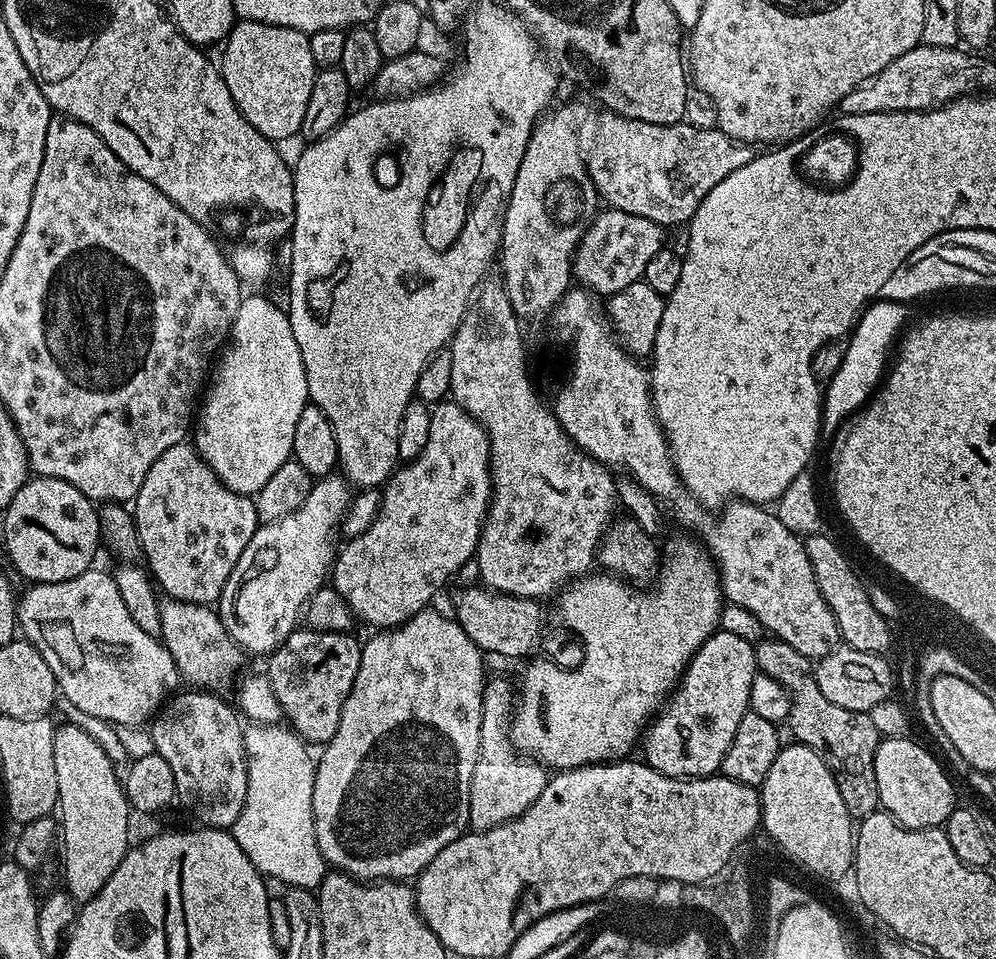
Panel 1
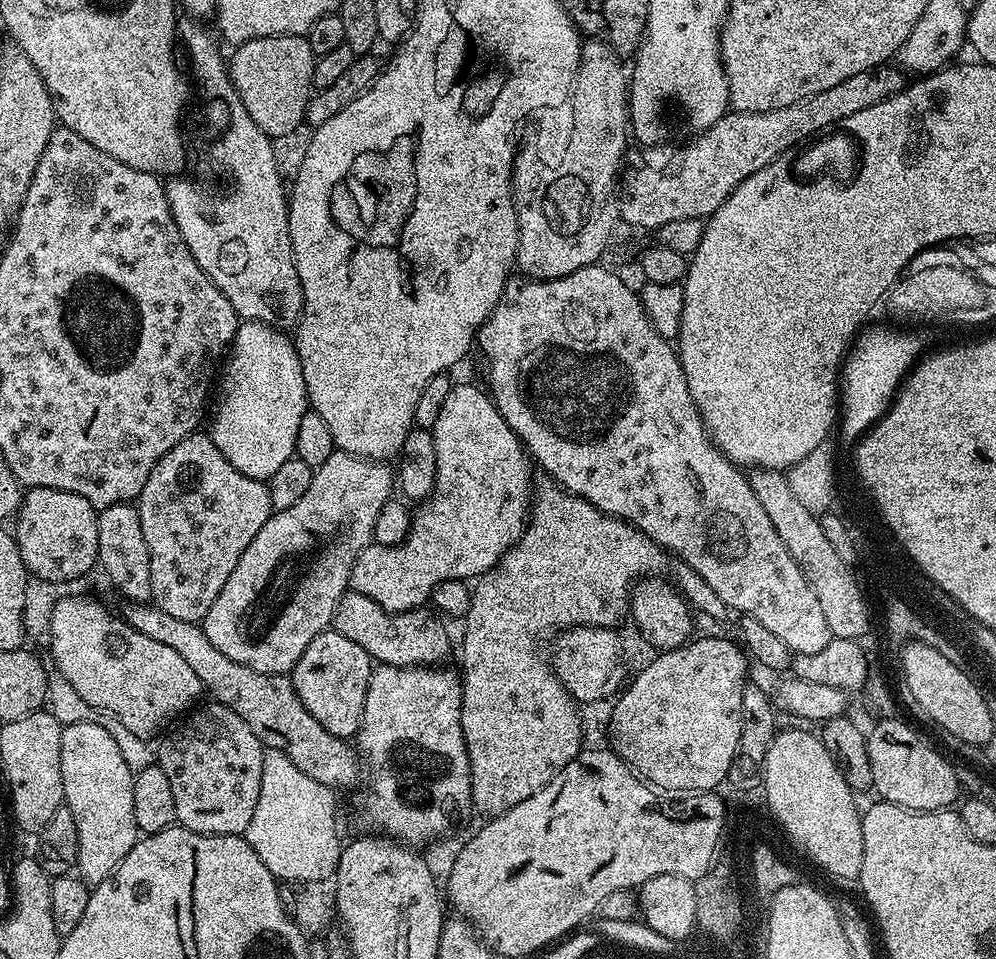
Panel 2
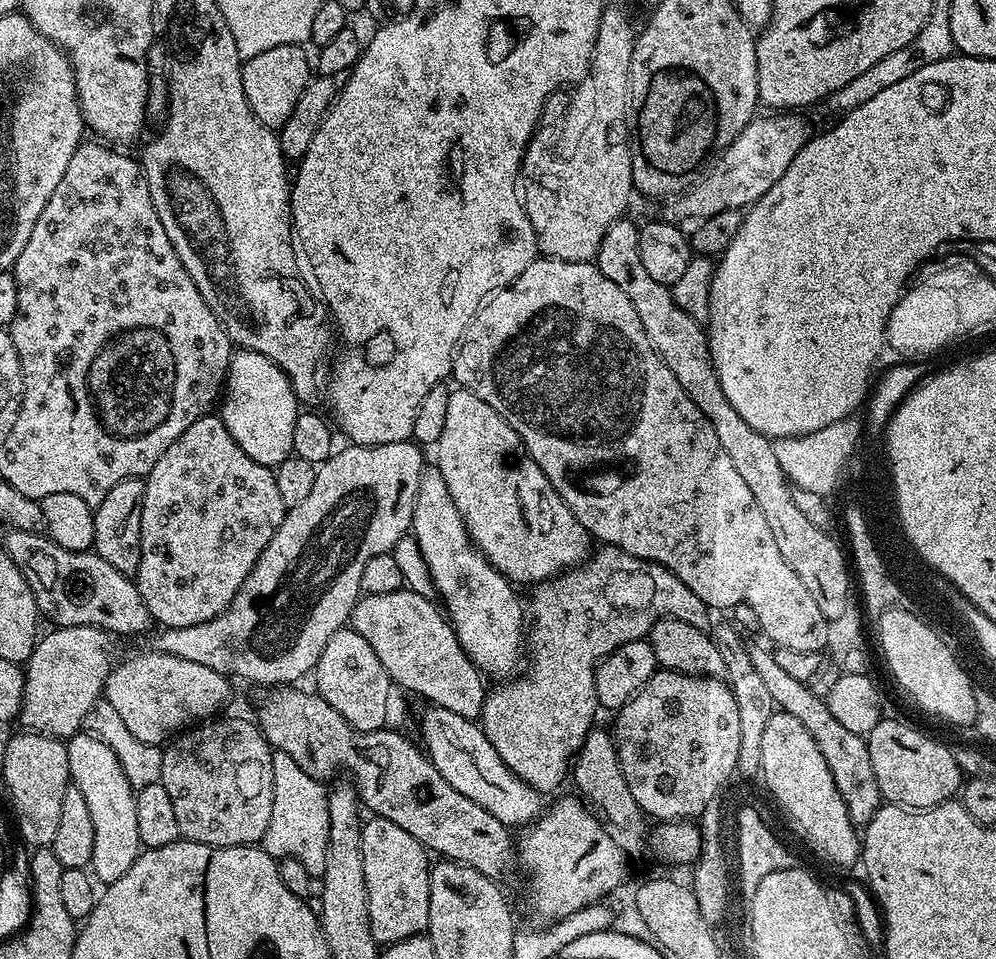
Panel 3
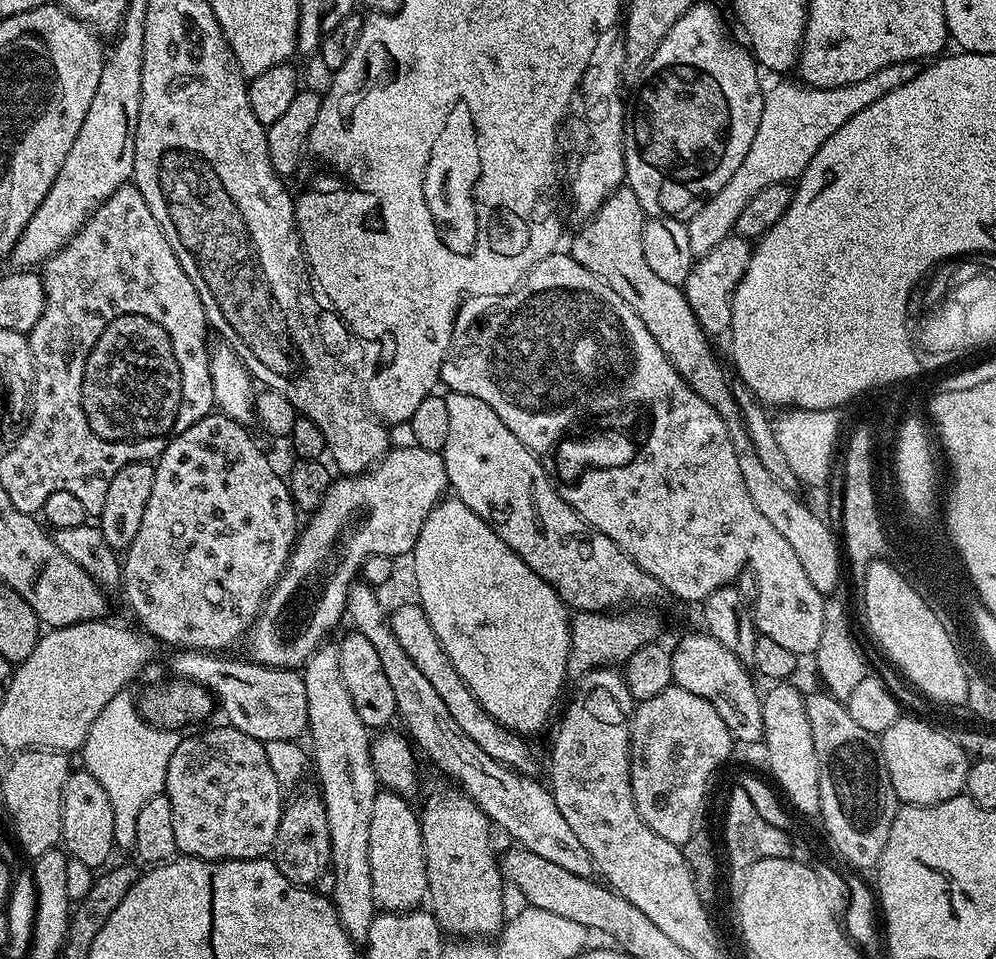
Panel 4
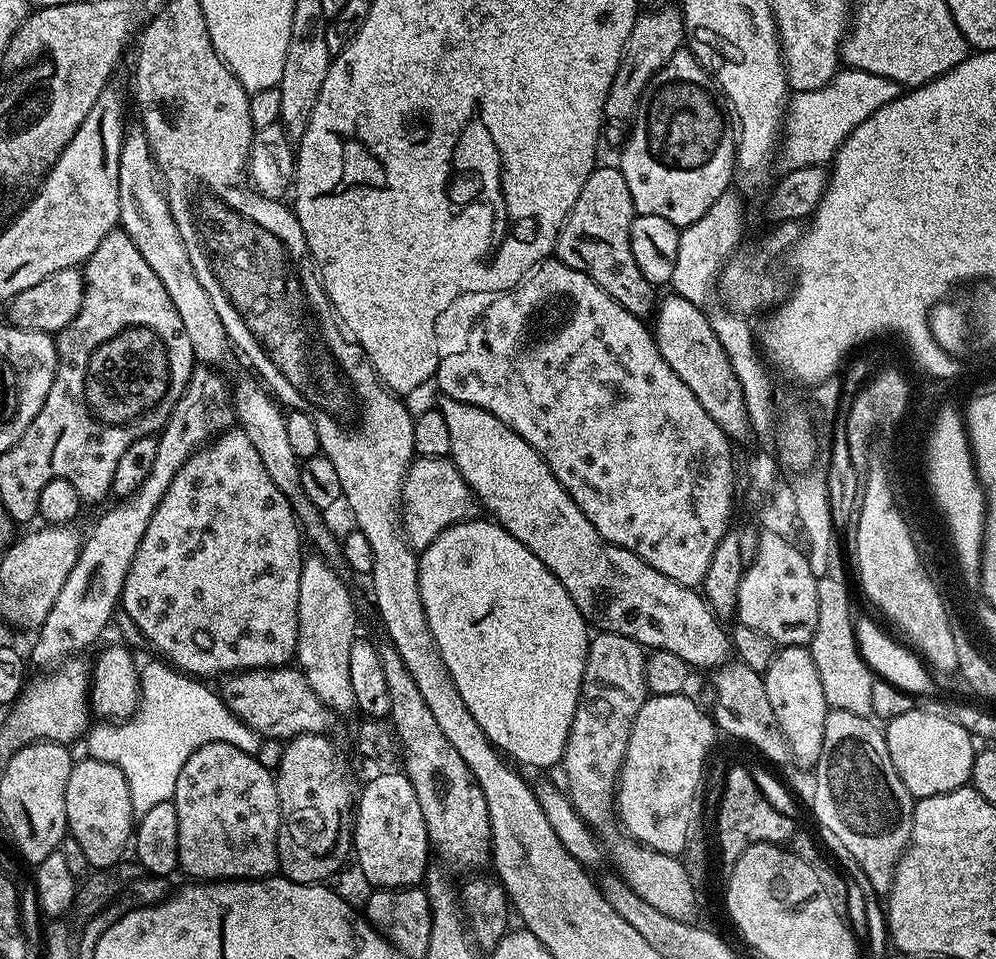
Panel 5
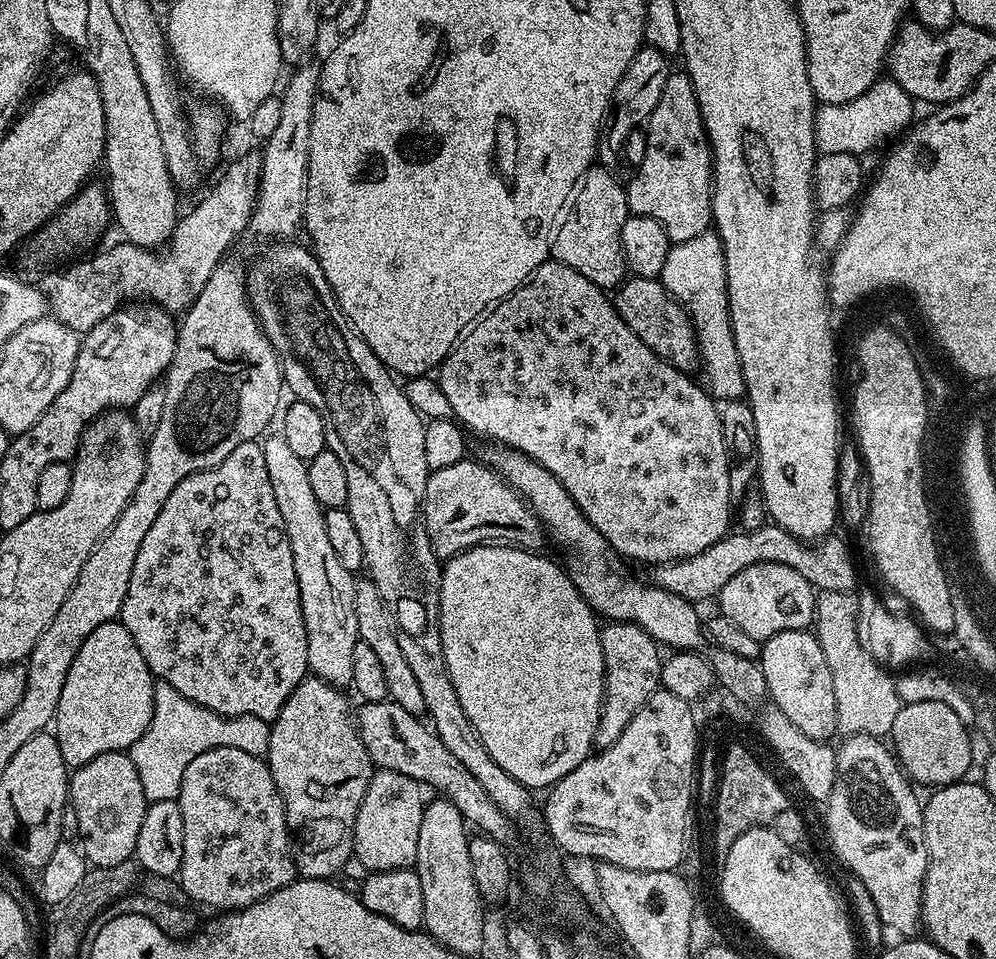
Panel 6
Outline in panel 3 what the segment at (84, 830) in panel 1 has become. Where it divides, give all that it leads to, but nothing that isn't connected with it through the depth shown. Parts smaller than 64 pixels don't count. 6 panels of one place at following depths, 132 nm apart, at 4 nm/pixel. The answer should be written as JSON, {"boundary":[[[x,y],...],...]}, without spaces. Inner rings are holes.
{"boundary":[[[81,730],[66,740],[68,746],[68,775],[71,783],[82,790],[90,819],[94,822],[94,854],[90,872],[101,885],[118,882],[130,866],[140,857],[142,845],[138,838],[138,810],[136,809],[136,789],[126,778],[118,756],[102,738]]]}

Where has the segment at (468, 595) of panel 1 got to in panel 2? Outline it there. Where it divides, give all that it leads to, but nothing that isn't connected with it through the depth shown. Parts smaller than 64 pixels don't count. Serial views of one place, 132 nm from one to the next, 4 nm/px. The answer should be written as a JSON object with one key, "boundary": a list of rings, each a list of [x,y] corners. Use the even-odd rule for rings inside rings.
{"boundary":[[[580,626],[563,629],[556,638],[552,644],[552,656],[550,652],[550,663],[573,700],[581,705],[596,704],[599,700],[611,701],[625,687],[624,644],[616,630]]]}

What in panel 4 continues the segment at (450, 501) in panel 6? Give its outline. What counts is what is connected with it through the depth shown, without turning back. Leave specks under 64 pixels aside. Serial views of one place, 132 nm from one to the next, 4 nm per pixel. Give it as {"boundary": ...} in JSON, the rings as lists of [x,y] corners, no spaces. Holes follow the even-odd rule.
{"boundary":[[[415,446],[393,447],[387,456],[373,464],[367,472],[357,476],[341,475],[333,479],[326,490],[319,508],[307,517],[308,525],[299,529],[296,543],[288,556],[288,565],[265,598],[260,613],[248,628],[247,655],[258,664],[271,668],[299,669],[313,652],[325,643],[326,638],[346,616],[346,598],[350,586],[357,579],[360,567],[371,556],[407,557],[422,534],[422,522],[434,510],[434,506],[445,499],[449,491],[444,457],[439,452],[422,450]]]}

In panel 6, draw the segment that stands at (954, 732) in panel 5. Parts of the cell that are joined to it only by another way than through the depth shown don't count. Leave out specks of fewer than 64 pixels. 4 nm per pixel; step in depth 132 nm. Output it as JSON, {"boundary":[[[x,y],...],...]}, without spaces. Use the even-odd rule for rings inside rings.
{"boundary":[[[914,702],[899,710],[890,733],[890,744],[901,768],[917,785],[943,786],[963,781],[972,764],[969,729],[942,702]]]}

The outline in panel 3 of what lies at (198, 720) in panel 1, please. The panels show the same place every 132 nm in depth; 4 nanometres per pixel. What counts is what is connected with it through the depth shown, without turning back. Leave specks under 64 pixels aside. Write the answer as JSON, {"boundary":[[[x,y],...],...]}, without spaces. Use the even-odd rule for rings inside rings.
{"boundary":[[[223,716],[197,723],[163,745],[158,783],[166,786],[166,794],[170,794],[183,839],[215,848],[243,844],[256,846],[266,834],[273,809],[274,772],[271,766],[274,749],[251,719],[248,721],[240,716]]]}

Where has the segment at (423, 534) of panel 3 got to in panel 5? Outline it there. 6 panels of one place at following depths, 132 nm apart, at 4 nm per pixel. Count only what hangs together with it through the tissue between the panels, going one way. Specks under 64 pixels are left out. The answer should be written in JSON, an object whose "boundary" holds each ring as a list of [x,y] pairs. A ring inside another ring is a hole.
{"boundary":[[[469,518],[442,530],[442,534],[438,534],[438,538],[434,538],[434,542],[430,542],[430,546],[419,553],[418,590],[422,594],[422,606],[426,610],[426,622],[430,622],[430,634],[434,634],[436,648],[442,654],[442,662],[446,662],[446,670],[450,670],[450,678],[454,678],[454,686],[458,686],[458,694],[462,694],[462,702],[466,702],[466,710],[470,710],[474,722],[478,722],[493,748],[517,765],[552,768],[556,764],[557,767],[564,759],[566,738],[578,710],[582,678],[588,661],[590,625],[578,606],[574,606],[574,598],[566,594],[566,586],[562,586],[562,582],[554,578],[552,571],[534,553],[526,550],[526,546],[522,546],[522,542],[518,542],[518,538],[514,538],[500,524],[488,518],[483,519]]]}

